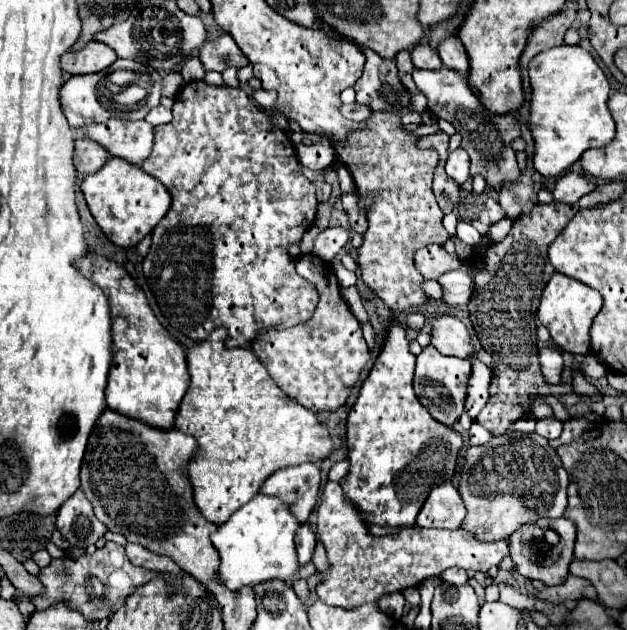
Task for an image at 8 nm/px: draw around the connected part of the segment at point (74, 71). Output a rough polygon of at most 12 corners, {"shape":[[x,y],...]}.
{"shape":[[90,41],[62,55],[70,75],[98,73],[116,61],[116,53]]}

